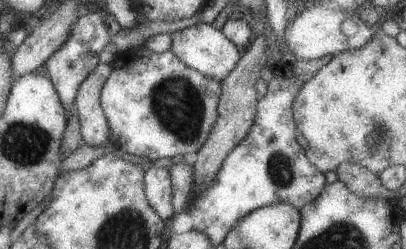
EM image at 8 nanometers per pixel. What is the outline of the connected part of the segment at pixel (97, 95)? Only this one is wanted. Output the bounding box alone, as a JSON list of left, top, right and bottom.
[76,63,114,147]

